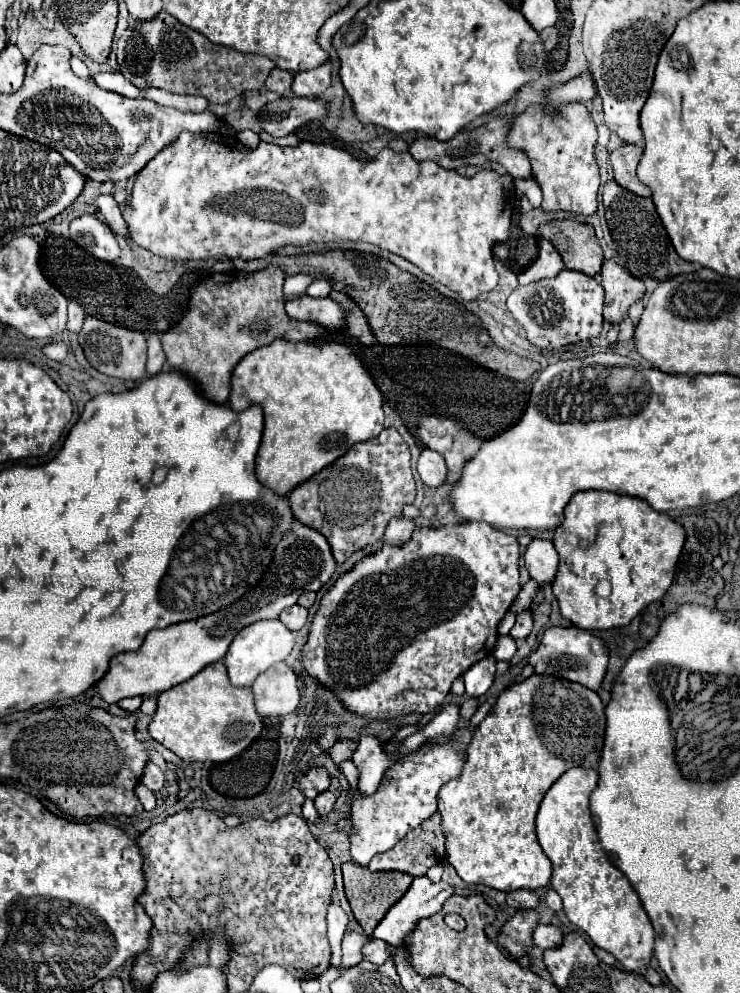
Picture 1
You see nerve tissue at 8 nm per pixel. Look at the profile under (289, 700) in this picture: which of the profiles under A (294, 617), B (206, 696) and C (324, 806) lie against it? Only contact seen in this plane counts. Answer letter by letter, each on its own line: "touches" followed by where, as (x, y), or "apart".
A: apart
B: touches (254, 704)
C: apart

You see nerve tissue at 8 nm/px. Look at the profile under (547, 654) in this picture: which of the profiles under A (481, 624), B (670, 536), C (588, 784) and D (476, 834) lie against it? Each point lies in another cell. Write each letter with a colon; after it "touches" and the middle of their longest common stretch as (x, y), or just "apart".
A: apart
B: touches (580, 628)
C: apart
D: touches (567, 680)

